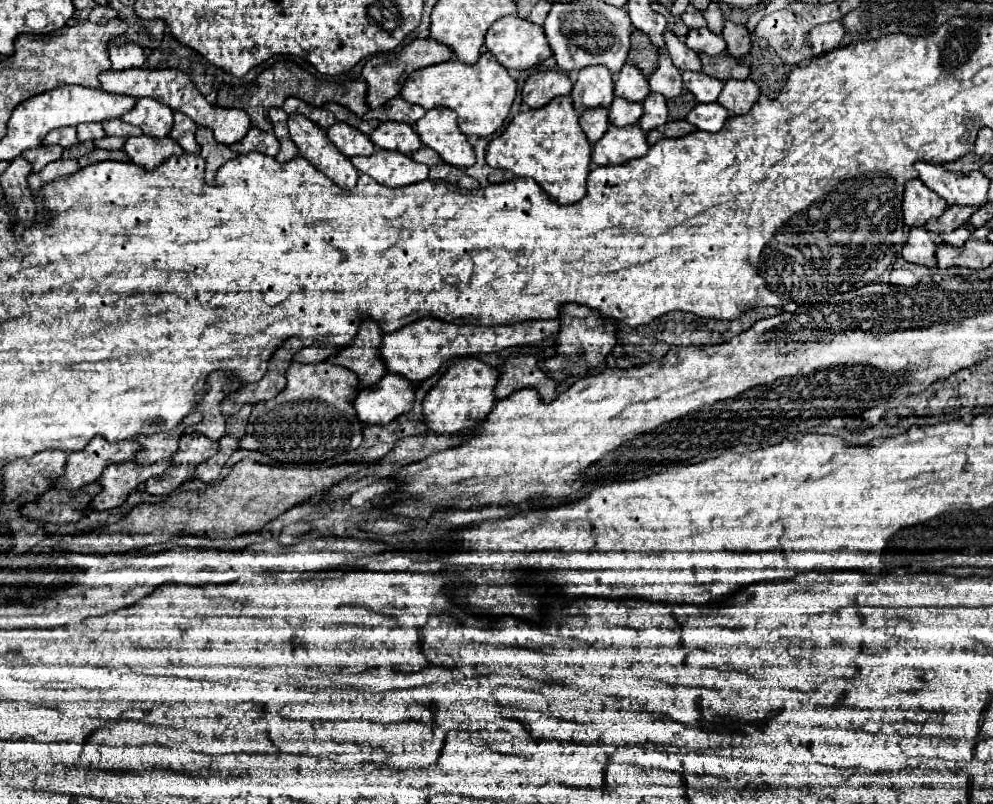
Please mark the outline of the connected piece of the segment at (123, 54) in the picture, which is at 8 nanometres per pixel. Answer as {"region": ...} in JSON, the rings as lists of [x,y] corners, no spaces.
{"region":[[[114,45],[108,49],[110,51],[110,61],[112,61],[112,69],[130,69],[130,67],[142,67],[142,63],[146,61],[144,49],[140,45]]]}

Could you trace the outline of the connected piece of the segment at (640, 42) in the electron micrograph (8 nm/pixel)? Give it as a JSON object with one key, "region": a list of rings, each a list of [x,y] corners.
{"region":[[[632,31],[632,47],[630,47],[630,55],[628,55],[626,63],[636,65],[644,73],[644,77],[648,77],[654,71],[654,67],[658,65],[658,53],[660,53],[660,49],[656,45],[652,45],[652,41],[646,33]]]}

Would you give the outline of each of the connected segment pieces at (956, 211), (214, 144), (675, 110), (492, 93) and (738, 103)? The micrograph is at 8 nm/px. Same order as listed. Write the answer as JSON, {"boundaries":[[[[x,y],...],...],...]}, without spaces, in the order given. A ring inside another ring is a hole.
{"boundaries":[[[[958,205],[948,207],[948,209],[944,211],[944,215],[940,215],[940,217],[936,217],[936,219],[928,221],[926,229],[928,229],[928,231],[934,231],[934,233],[952,233],[954,229],[966,225],[966,221],[970,219],[970,215],[972,215],[974,211],[976,211],[976,209],[972,209],[972,207],[958,207]]],[[[200,127],[200,129],[196,131],[196,141],[198,141],[200,147],[202,147],[200,155],[206,159],[206,169],[208,169],[208,171],[220,169],[226,161],[230,161],[230,159],[234,159],[234,157],[238,155],[238,153],[234,153],[228,145],[218,143],[218,141],[214,139],[214,135],[212,135],[212,129],[208,129],[208,127]]],[[[680,95],[676,99],[670,99],[668,101],[668,117],[670,119],[684,119],[694,105],[696,105],[696,99],[690,95],[688,97]]],[[[482,53],[474,65],[464,65],[460,61],[444,61],[432,67],[414,71],[404,87],[402,97],[408,103],[418,103],[424,109],[448,107],[458,113],[458,127],[464,135],[486,137],[492,135],[508,117],[510,105],[516,97],[516,79],[508,69],[492,57],[492,53]]],[[[728,79],[718,97],[718,103],[724,109],[728,109],[732,115],[744,115],[752,109],[752,105],[758,101],[758,97],[760,97],[760,89],[754,81]]]]}

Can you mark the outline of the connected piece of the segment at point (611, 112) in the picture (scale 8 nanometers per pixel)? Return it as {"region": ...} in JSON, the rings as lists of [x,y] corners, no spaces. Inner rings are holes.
{"region":[[[616,97],[608,109],[608,121],[616,127],[636,125],[642,115],[642,105],[636,105],[632,101],[624,101],[622,97]]]}

